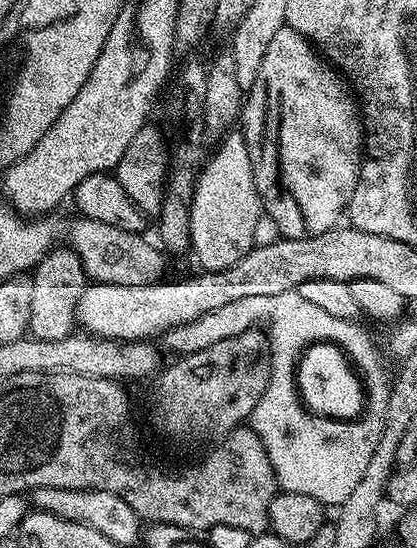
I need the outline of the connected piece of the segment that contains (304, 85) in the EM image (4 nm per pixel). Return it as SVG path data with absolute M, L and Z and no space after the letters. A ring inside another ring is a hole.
M288 26L280 28L267 45L267 54L263 54L261 79L275 93L276 107L277 104L281 107L281 121L275 124L281 181L299 205L303 222L307 222L308 235L323 234L342 223L355 194L357 180L361 177L363 121L359 105L338 69L310 44L306 36Z

